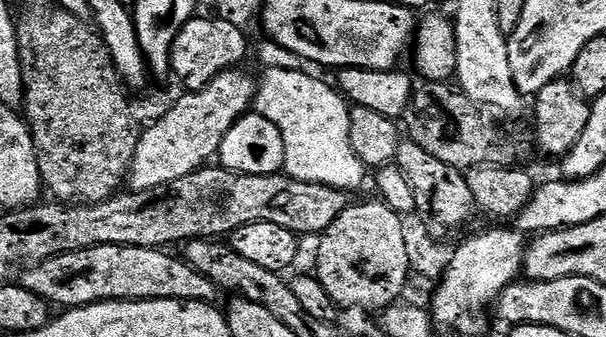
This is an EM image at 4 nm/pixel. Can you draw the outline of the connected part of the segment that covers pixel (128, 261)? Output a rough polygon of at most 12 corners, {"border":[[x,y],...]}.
{"border":[[100,244],[41,260],[22,288],[62,309],[108,300],[213,304],[172,251]]}

